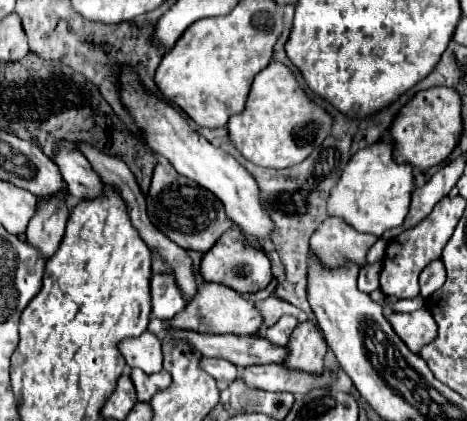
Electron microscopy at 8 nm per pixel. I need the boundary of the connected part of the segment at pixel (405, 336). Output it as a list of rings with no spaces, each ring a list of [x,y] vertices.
[[[418,309],[414,313],[390,313],[388,321],[414,353],[420,353],[422,345],[432,343],[438,335],[438,325],[428,309]]]

